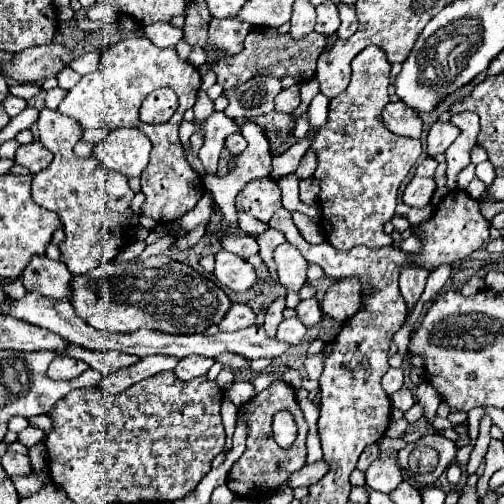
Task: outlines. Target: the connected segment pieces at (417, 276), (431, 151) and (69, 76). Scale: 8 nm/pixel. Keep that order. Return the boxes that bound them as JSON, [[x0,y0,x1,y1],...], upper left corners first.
[[398,266,428,308],[428,122,460,156],[56,68,80,90]]

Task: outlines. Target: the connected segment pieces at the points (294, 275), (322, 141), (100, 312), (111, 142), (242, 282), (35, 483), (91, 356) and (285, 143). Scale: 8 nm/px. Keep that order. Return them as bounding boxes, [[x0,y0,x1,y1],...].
[[273,242,309,308],[312,46,422,250],[68,256,232,334],[94,128,151,178],[214,250,256,292],[8,472,50,498],[68,344,140,376],[236,110,296,158]]

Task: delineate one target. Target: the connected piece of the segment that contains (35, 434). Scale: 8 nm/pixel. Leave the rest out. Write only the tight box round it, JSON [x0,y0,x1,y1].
[18,428,44,448]

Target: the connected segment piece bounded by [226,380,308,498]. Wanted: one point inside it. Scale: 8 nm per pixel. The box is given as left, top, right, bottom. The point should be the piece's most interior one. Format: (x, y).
(264, 466)

